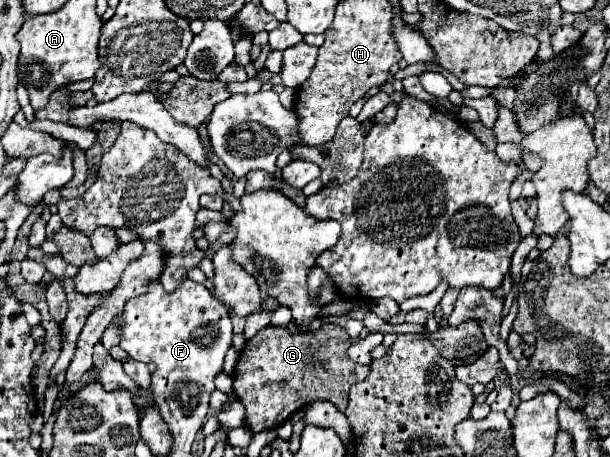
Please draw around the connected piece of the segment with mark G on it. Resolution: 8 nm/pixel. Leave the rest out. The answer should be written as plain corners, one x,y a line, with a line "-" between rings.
333,323
321,325
317,331
309,331
309,333
291,333
287,327
275,327
275,325
261,329
243,347
243,353
237,361
233,375
235,395
245,407
245,427
251,429
253,433
275,429
291,413
303,409
313,401
331,401
339,411
345,411
349,387
357,381
363,381
369,375
369,365
359,365
347,357
349,347
351,347
351,337
343,327

